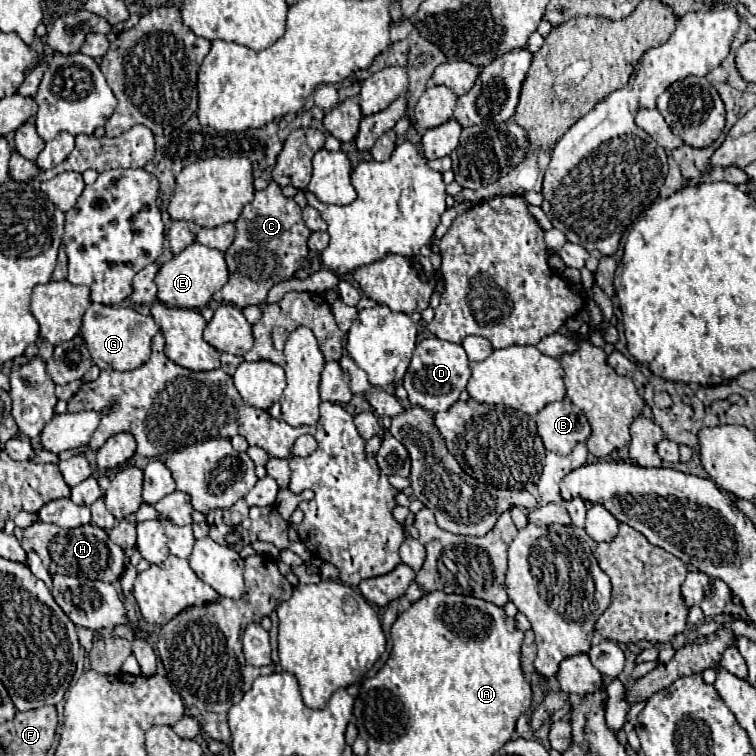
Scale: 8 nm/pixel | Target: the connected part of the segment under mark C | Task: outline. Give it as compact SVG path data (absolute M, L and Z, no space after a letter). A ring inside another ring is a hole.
M272 180L266 190L254 194L254 200L244 206L236 220L236 240L224 254L230 280L212 298L216 302L236 304L238 308L264 302L274 284L290 280L296 270L310 266L310 250L306 246L310 234L302 220L300 206L292 198L286 198Z

